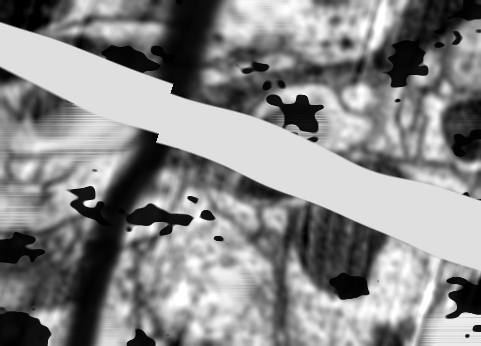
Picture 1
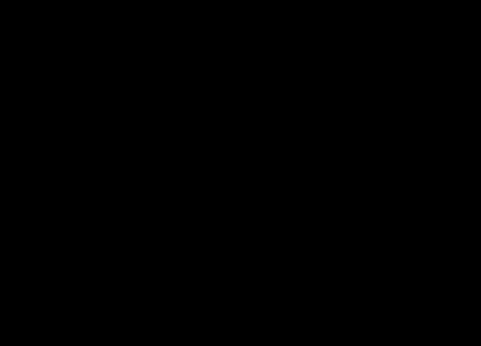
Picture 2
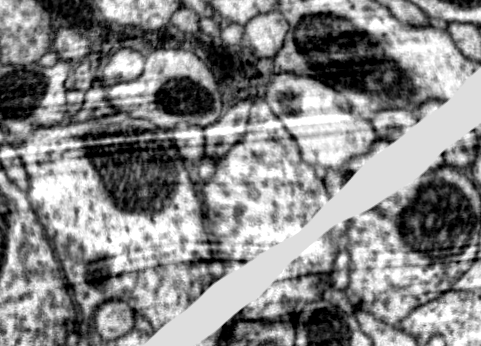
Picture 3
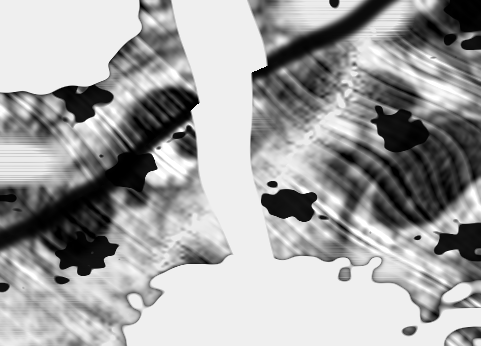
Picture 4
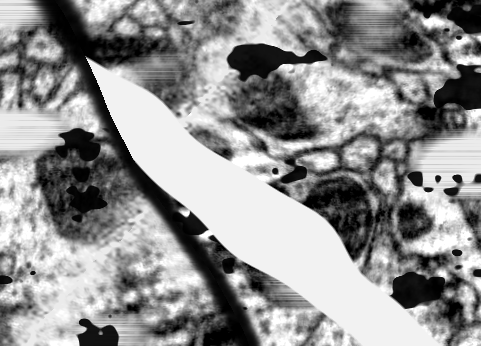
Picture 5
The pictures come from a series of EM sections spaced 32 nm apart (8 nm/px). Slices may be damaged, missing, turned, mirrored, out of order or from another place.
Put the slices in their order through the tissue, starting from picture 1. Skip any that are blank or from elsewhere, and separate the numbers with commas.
1, 3, 4, 5

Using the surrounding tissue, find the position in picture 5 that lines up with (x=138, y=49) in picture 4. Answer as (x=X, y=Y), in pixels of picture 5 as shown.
(x=310, y=25)

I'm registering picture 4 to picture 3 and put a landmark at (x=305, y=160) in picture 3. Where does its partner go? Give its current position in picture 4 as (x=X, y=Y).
(x=182, y=185)

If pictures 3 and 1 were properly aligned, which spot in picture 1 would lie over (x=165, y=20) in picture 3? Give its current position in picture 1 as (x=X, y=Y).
(x=310, y=57)

